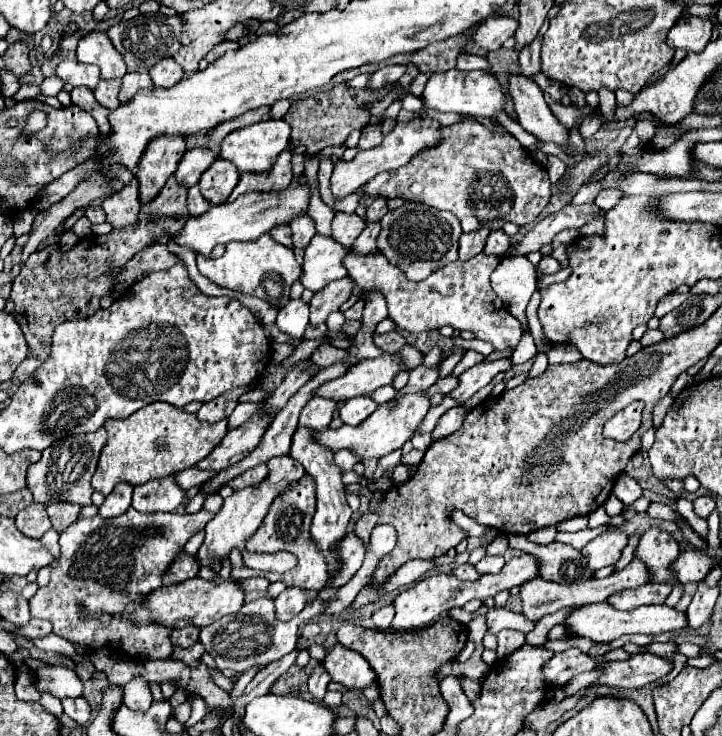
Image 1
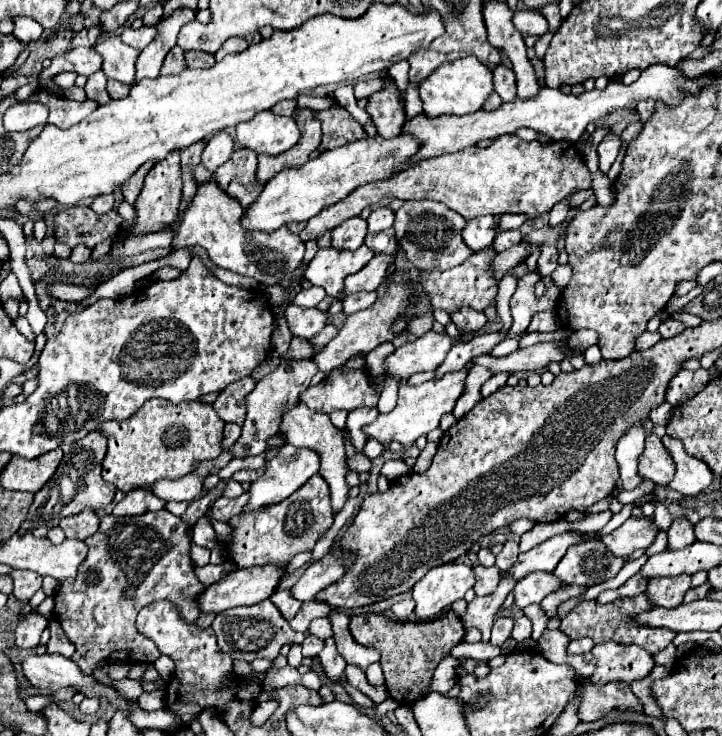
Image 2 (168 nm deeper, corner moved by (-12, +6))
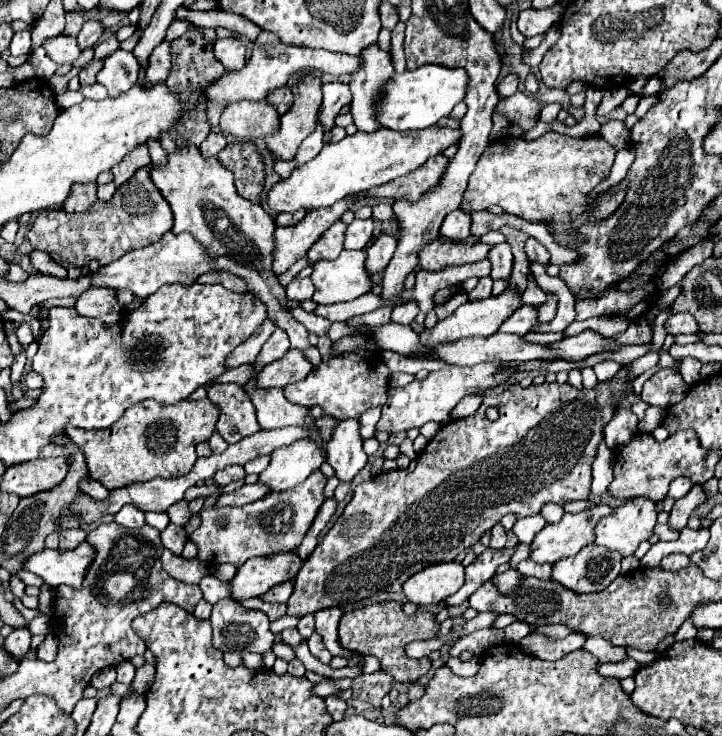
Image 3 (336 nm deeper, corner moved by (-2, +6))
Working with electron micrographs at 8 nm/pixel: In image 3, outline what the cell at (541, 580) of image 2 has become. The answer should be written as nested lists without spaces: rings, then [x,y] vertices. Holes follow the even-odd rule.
[[[506,570],[504,574],[492,576],[492,582],[496,584],[496,588],[498,588],[502,594],[508,594],[510,590],[514,590],[516,586],[522,584],[522,574],[520,574],[518,570]]]

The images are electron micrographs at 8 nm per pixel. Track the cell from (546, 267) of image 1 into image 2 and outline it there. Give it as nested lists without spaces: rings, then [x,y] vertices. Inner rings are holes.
[[[542,246],[540,258],[538,258],[538,274],[550,276],[552,270],[558,266],[558,250],[554,246]]]

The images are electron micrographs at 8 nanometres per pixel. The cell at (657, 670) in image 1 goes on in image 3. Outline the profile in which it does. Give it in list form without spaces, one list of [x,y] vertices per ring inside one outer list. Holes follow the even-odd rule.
[[[592,636],[586,640],[584,650],[588,650],[590,654],[594,654],[600,662],[620,662],[624,658],[628,658],[626,648],[614,646],[608,640],[602,640],[600,636]]]

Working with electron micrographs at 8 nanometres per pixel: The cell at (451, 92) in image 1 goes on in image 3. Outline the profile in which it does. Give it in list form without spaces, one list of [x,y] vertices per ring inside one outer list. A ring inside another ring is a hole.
[[[426,64],[426,66],[420,66],[418,70],[406,70],[404,74],[394,74],[390,84],[382,92],[378,120],[382,122],[384,128],[392,128],[392,130],[422,130],[422,128],[434,126],[442,116],[448,116],[452,108],[466,98],[468,80],[470,78],[464,68],[448,68],[438,64]]]

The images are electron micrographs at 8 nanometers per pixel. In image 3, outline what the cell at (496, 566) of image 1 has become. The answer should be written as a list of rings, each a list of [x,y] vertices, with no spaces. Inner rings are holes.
[[[496,524],[492,528],[492,540],[490,540],[490,546],[488,548],[490,550],[502,550],[504,544],[506,544],[506,530],[500,524]]]

